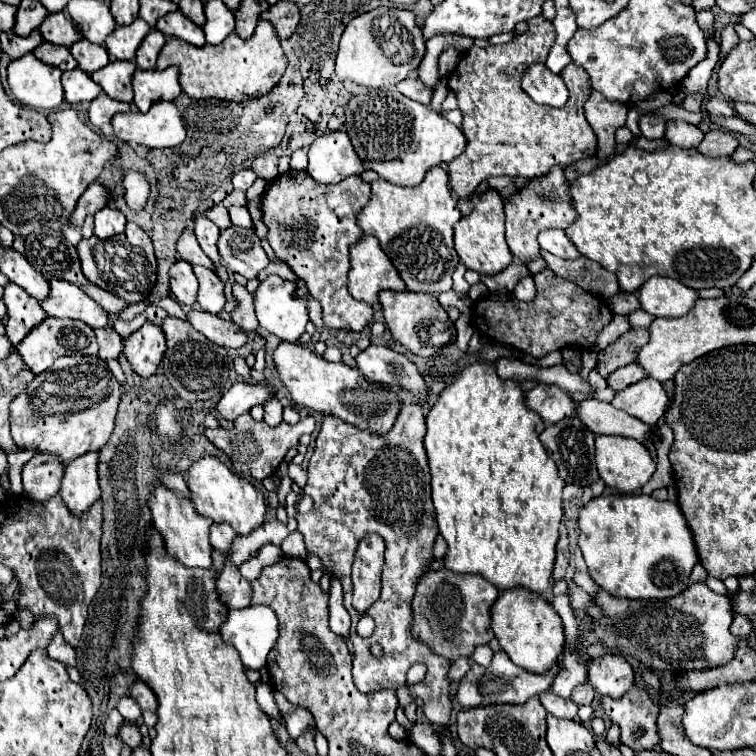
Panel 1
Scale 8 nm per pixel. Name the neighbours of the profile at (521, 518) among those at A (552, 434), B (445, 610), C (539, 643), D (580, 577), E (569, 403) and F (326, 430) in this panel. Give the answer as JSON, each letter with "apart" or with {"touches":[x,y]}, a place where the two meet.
{"A":{"touches":[546,450]},"B":{"touches":[474,573]},"C":{"touches":[523,587]},"D":"apart","E":{"touches":[533,410]},"F":{"touches":[429,473]}}

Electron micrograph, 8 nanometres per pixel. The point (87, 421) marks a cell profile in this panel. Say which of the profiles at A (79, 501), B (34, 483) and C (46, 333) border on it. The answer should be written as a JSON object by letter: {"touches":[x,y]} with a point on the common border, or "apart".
{"A":{"touches":[82,455]},"B":{"touches":[54,457]},"C":{"touches":[65,356]}}

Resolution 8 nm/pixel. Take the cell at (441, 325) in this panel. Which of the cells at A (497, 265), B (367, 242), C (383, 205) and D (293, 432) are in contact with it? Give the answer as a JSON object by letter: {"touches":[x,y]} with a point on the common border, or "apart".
{"A":"apart","B":{"touches":[389,289]},"C":{"touches":[422,292]},"D":"apart"}

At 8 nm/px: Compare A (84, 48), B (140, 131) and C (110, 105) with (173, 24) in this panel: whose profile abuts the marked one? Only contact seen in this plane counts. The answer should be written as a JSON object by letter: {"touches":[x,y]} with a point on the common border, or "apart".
{"A":"apart","B":"apart","C":"apart"}

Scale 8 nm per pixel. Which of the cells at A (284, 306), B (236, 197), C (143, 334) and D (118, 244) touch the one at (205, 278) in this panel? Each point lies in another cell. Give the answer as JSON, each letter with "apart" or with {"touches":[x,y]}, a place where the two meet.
{"A":"apart","B":"apart","C":"apart","D":"apart"}

